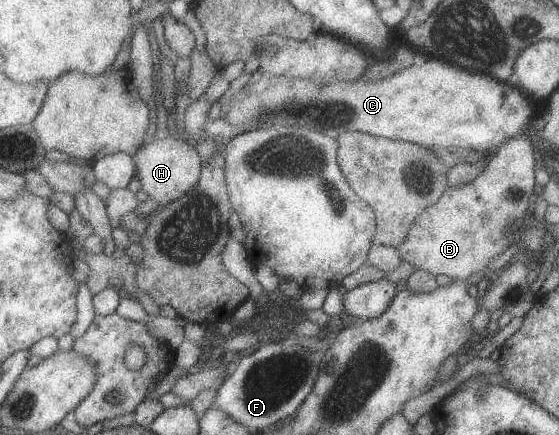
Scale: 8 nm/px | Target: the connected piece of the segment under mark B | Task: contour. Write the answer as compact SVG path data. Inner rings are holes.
M529 134L526 137L515 137L505 141L496 148L494 156L485 161L485 170L470 184L447 188L441 198L429 208L426 208L414 220L414 226L410 228L408 236L401 246L398 246L399 256L402 261L408 262L415 268L420 268L436 276L470 278L472 274L484 272L494 256L502 254L510 248L508 236L504 234L506 226L516 226L516 222L522 222L522 216L533 207L535 184L535 167L539 162L537 154L538 143Z

